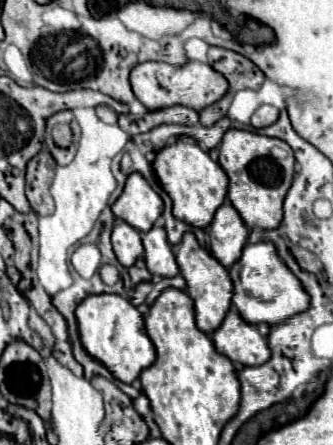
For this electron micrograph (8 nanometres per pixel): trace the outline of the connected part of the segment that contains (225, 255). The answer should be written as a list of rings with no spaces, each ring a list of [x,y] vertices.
[[[229,202],[219,206],[213,222],[209,224],[209,246],[213,258],[217,258],[225,268],[231,268],[241,258],[247,236],[247,226],[237,210]]]

